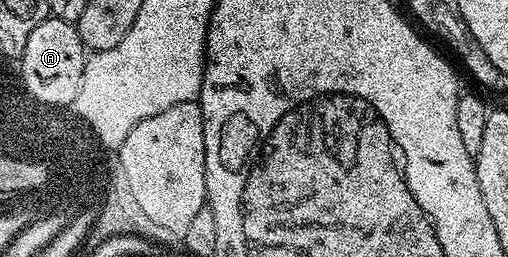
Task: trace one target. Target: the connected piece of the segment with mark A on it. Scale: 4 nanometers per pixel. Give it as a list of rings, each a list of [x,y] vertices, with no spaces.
[[[47,18],[28,34],[26,43],[21,45],[22,61],[20,73],[23,76],[23,86],[29,93],[41,97],[45,105],[70,106],[73,105],[76,94],[80,90],[80,78],[84,78],[84,66],[88,55],[87,48],[82,44],[82,39],[77,27],[68,20],[56,20]]]

